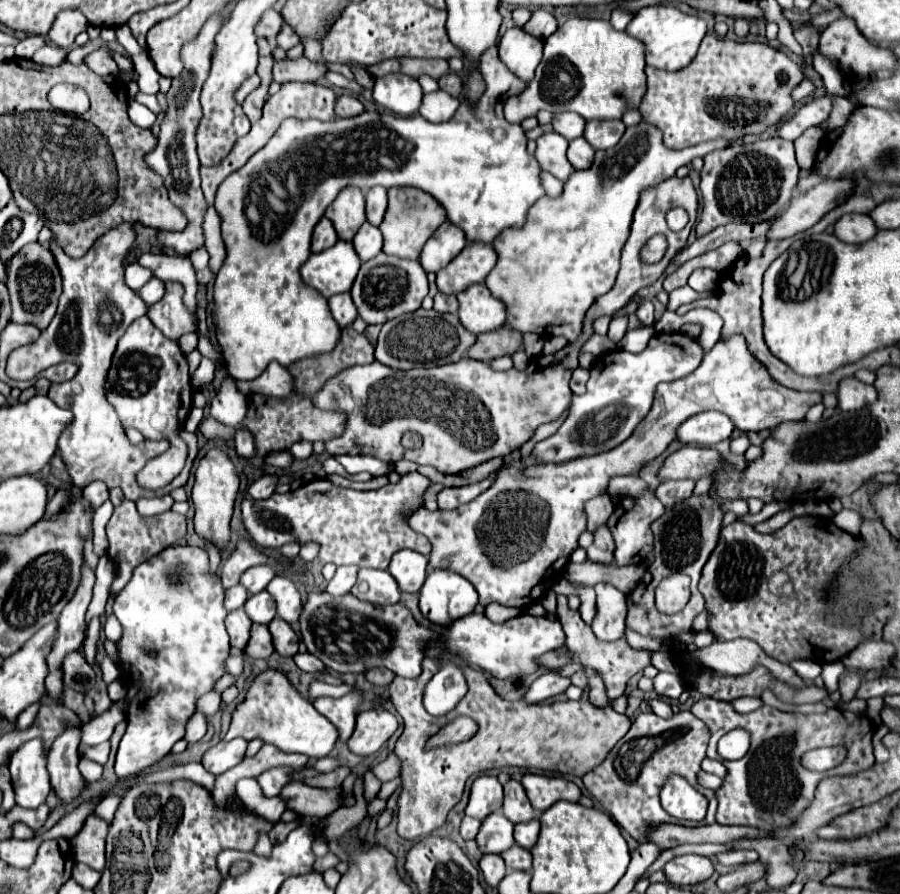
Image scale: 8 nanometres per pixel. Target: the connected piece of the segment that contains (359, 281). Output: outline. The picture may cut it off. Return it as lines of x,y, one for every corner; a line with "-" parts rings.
381,253
361,265
349,293
359,311
359,317
365,323
385,323
397,315
413,313
421,307
421,301
427,295
427,273
423,271
419,261
407,261

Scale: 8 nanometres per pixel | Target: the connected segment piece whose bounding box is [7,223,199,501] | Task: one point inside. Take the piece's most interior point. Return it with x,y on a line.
96,306

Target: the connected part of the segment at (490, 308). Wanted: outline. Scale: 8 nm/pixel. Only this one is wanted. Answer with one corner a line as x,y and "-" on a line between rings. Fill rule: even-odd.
483,283
461,291
457,299
459,299
459,319
463,327
475,335
495,331
503,327
507,321
507,309
503,301
493,297

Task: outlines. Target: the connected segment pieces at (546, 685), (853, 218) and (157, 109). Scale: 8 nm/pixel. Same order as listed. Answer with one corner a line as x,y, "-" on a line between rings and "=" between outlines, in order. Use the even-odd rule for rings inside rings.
557,673
541,675
541,677
535,679
533,685
525,691
523,701
525,701
525,703
541,703
541,701
545,701
545,699
549,699
549,697
555,697
555,695
563,693
569,685
571,685
571,681
565,679
565,677
559,677
=
849,213
835,223
835,237
845,243
865,243
877,233
877,225
869,215
=
139,91
139,95
135,97
135,101
139,101
139,103
143,103
145,107
149,107
155,115
165,115
165,111
161,109
161,105
159,105
159,101
157,101
157,95
145,95
145,93
141,93

